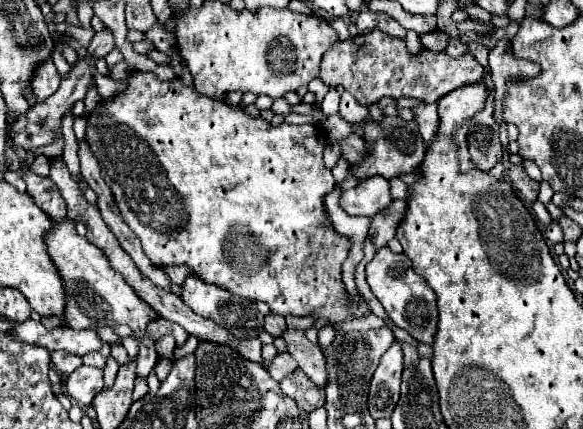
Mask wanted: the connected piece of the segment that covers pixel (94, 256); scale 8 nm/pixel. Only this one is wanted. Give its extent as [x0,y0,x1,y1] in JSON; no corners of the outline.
[46,219,160,337]

